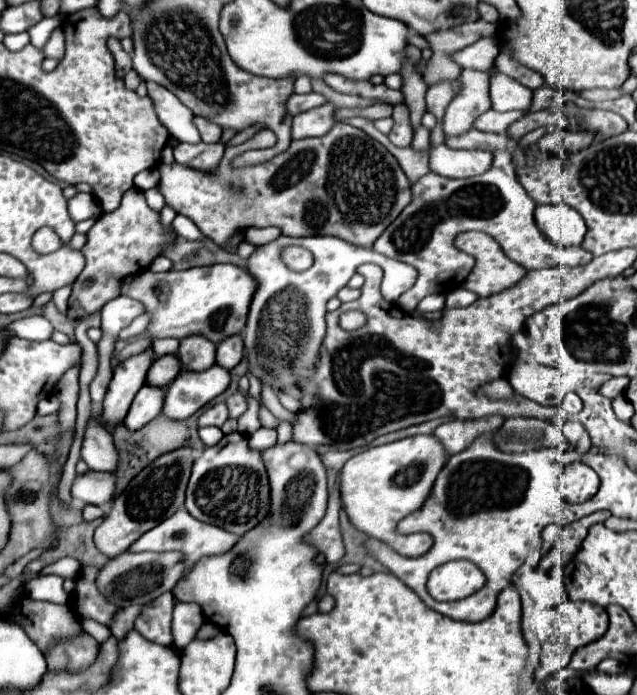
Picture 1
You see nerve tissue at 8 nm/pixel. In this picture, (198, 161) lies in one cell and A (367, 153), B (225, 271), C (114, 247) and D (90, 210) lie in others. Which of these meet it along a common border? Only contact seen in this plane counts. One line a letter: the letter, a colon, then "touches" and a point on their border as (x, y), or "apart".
A: touches (200, 170)
B: apart
C: apart
D: apart

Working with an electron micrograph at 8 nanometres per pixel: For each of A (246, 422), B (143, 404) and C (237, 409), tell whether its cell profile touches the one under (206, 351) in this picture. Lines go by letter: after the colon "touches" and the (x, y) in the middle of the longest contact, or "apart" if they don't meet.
A: apart
B: apart
C: apart

